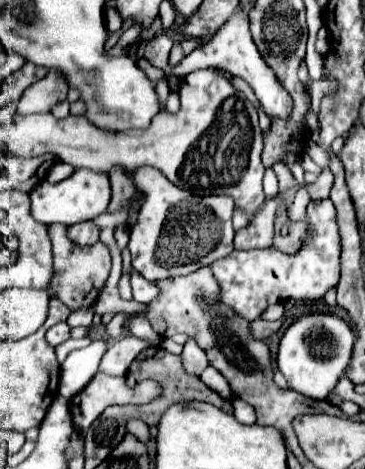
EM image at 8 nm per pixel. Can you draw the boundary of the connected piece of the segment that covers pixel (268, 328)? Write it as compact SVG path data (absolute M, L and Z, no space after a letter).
M253 320L251 322L251 332L255 338L259 340L267 340L271 334L275 334L285 322L283 320L275 320L275 322L267 322L267 320Z

